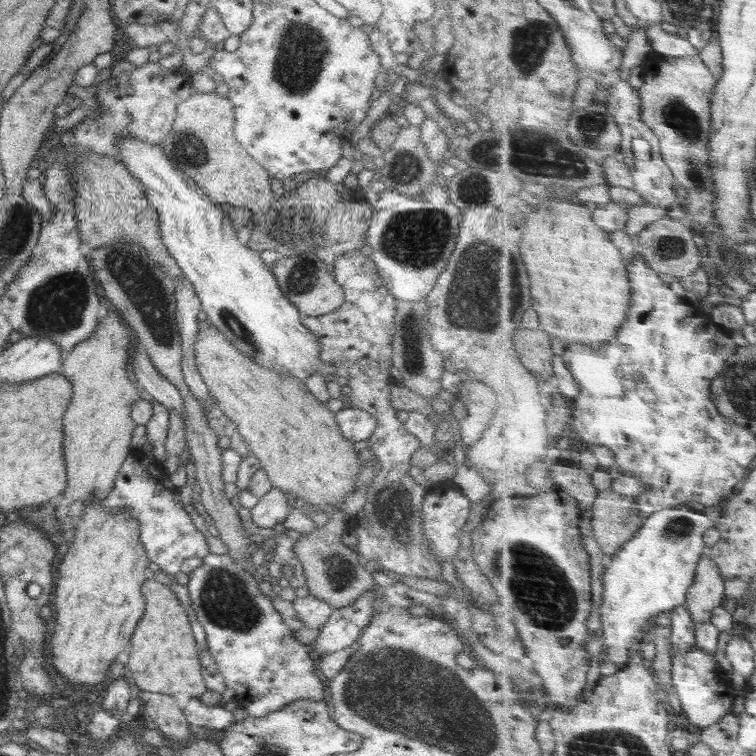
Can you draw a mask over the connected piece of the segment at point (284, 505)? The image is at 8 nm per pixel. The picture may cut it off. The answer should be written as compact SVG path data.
M272 487L258 503L250 509L252 521L261 528L279 529L282 522L288 518L290 513L287 495L278 487Z

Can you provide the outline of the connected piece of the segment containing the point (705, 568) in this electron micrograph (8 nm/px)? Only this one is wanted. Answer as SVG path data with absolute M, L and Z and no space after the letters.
M705 553L698 567L695 585L690 589L686 604L692 611L695 623L713 620L713 610L722 607L726 596L726 579L719 563Z

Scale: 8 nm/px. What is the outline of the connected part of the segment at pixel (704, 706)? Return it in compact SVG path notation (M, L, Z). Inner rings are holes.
M698 642L690 654L682 656L678 652L674 653L673 682L681 700L683 712L690 722L700 728L714 726L733 712L731 698L735 694L734 683L727 681L715 656L706 654Z

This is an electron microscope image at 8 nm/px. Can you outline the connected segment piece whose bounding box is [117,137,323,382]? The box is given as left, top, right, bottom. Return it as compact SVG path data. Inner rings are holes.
M124 137L118 144L119 156L130 175L142 185L145 197L158 213L159 231L166 250L176 260L184 278L188 279L201 300L201 310L207 314L208 320L224 336L228 342L238 348L254 364L276 372L280 376L290 376L298 382L305 381L310 376L316 376L317 369L323 363L320 361L320 343L317 336L301 323L301 313L288 300L277 285L277 280L270 269L260 258L260 252L242 245L233 228L231 218L224 212L223 206L210 200L201 188L194 184L186 174L178 172L161 145L143 143L136 137Z

